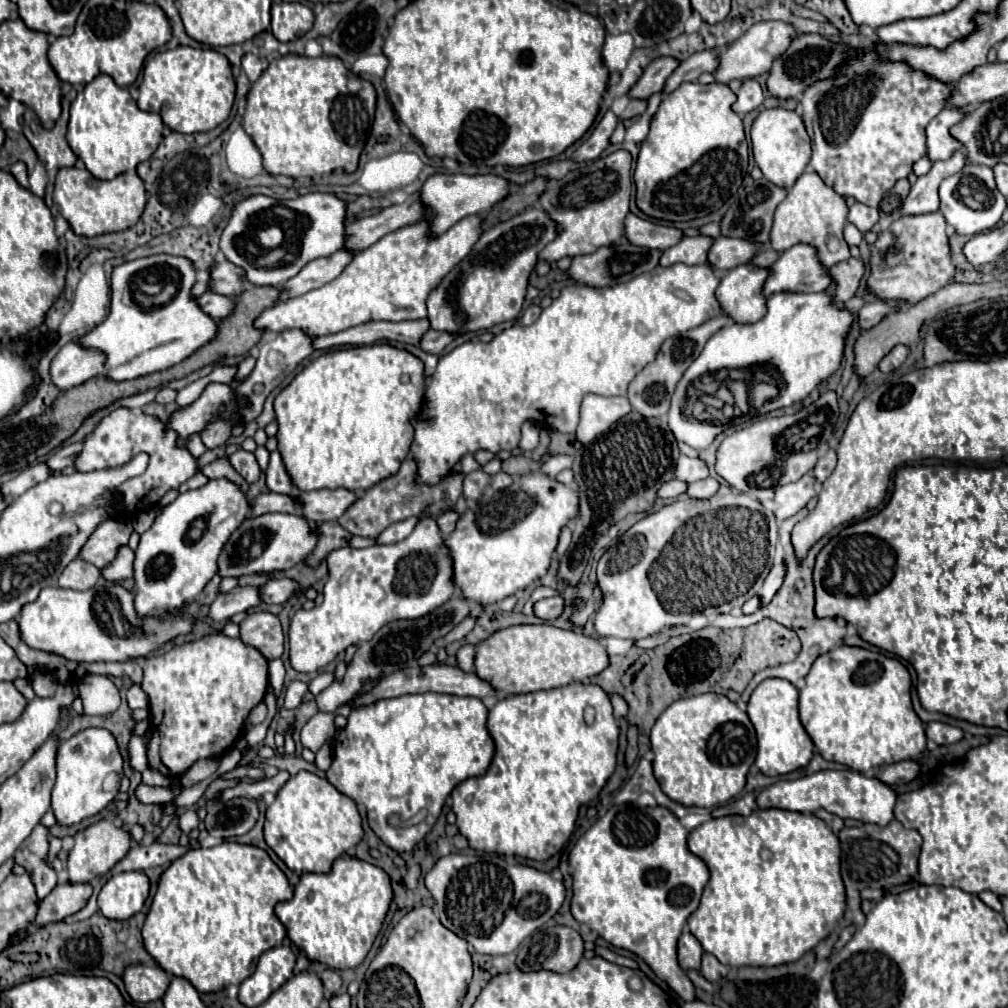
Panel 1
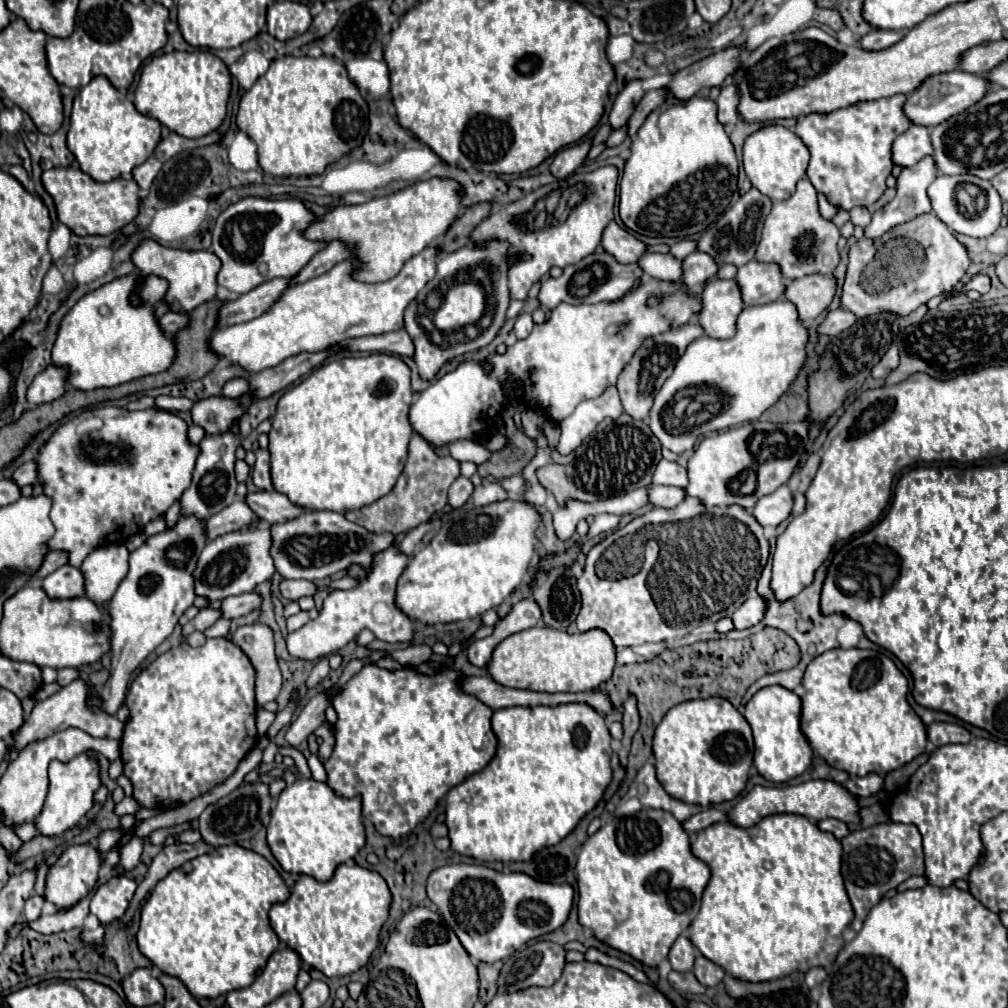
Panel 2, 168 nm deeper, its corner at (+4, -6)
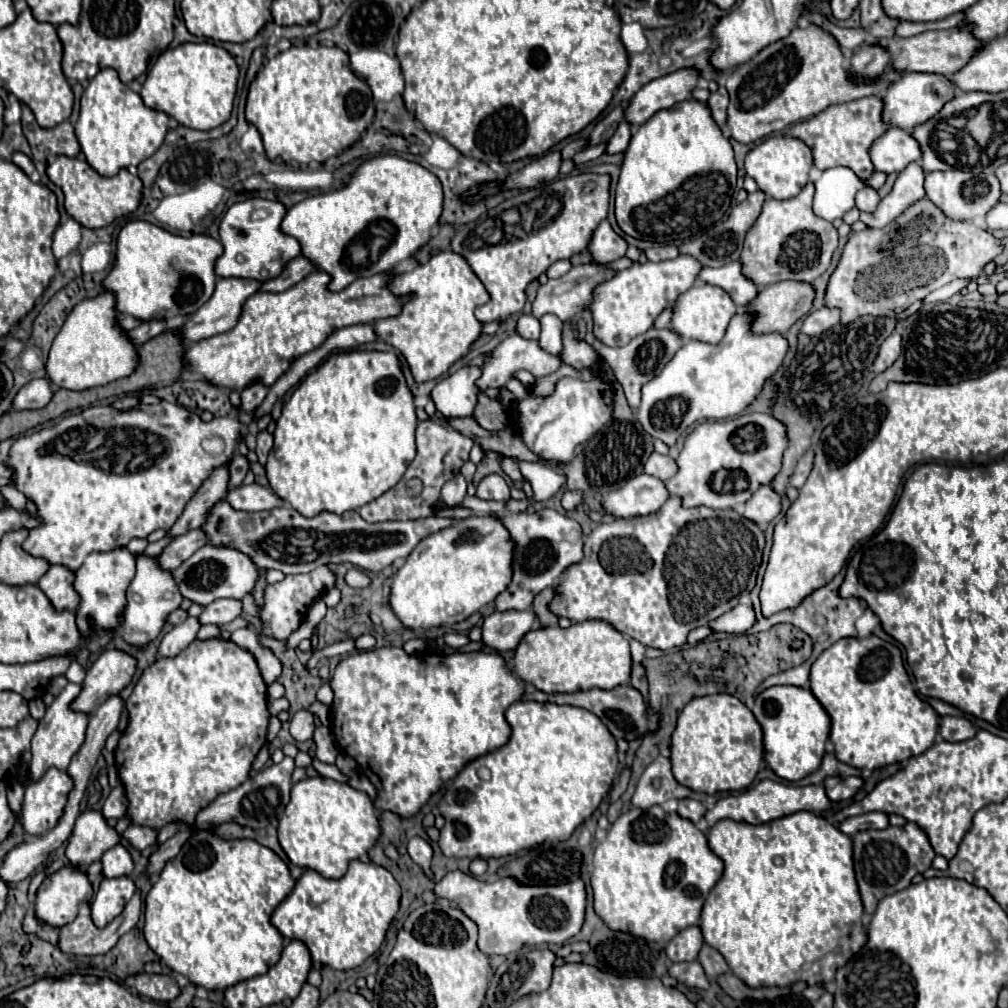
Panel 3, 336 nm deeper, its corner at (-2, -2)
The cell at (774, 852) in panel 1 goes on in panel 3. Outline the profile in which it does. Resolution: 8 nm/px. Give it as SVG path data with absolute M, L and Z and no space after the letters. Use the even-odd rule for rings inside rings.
M794 812L782 818L776 818L772 822L766 824L746 824L746 822L734 822L734 820L720 820L718 824L714 824L708 832L708 846L710 850L724 862L724 874L722 878L716 882L716 886L710 890L706 902L704 902L704 910L700 916L700 930L704 936L704 942L712 948L716 948L724 960L728 962L730 970L742 980L746 982L750 988L758 988L758 986L786 986L798 980L806 980L808 984L830 984L834 982L834 974L836 970L846 964L846 960L850 960L850 956L854 956L854 952L858 952L864 942L866 942L866 930L862 926L862 902L860 902L860 894L858 894L858 886L856 886L856 878L854 878L854 864L852 864L852 840L850 836L846 836L844 832L840 832L834 824L830 824L828 820L812 814L812 812Z

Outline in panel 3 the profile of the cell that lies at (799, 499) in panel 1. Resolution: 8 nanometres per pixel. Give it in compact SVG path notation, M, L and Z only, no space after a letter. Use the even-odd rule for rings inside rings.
M766 484L746 502L744 516L762 526L772 522L780 514L780 510L782 510L782 496L770 484Z

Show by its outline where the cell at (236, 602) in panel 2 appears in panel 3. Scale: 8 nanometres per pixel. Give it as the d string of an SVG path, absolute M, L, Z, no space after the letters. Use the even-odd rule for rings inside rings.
M226 598L226 600L216 600L214 604L208 604L198 620L202 624L224 626L224 624L232 622L240 614L242 614L242 602L234 600L234 598Z

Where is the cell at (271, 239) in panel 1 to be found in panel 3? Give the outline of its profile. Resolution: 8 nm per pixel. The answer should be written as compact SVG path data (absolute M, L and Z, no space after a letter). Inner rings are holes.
M252 198L230 206L224 214L224 226L220 222L220 242L224 236L224 254L216 262L216 274L220 278L252 278L258 282L264 282L264 272L268 272L268 278L282 274L284 266L302 254L302 246L298 244L298 240L282 232L282 216L286 216L286 206L282 202L272 202L264 198Z

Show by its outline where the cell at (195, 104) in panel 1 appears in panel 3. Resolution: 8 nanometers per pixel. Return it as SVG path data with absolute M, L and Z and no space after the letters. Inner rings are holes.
M180 44L160 54L142 84L142 100L152 110L162 110L178 124L194 130L212 130L224 124L234 106L238 66L234 58L218 44Z

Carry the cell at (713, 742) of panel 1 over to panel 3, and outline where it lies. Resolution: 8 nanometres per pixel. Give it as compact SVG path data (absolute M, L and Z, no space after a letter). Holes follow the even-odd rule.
M732 694L690 700L678 716L670 740L672 774L678 784L704 794L740 792L752 784L762 764L762 730L754 714Z

